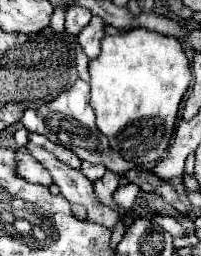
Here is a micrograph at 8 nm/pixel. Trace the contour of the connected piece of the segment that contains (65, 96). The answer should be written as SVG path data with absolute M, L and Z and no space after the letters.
M76 80L74 86L64 90L52 102L42 104L40 108L26 110L24 118L22 118L22 124L24 124L24 128L28 132L42 134L42 136L50 138L56 144L62 144L62 146L70 148L80 160L88 160L88 162L94 162L94 164L104 164L108 170L112 170L112 172L116 172L120 176L126 170L132 168L130 162L122 160L116 152L110 150L106 136L96 128L96 124L94 124L94 110L90 106L90 86L84 80Z

